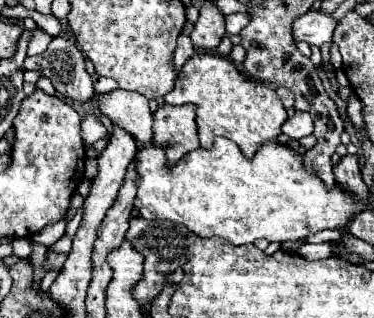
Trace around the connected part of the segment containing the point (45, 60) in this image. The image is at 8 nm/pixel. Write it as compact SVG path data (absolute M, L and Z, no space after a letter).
M55 36L43 54L27 58L25 64L27 70L41 70L61 98L81 104L91 102L95 94L93 80L85 70L85 56L73 40Z

